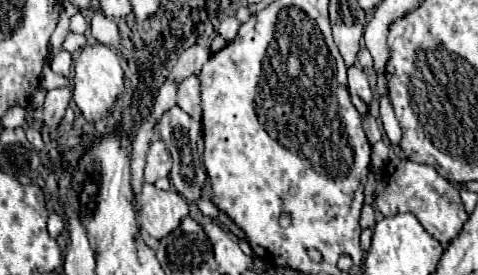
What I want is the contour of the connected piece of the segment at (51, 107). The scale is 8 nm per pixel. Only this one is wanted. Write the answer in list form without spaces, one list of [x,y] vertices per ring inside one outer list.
[[[53,88],[49,90],[45,96],[45,104],[43,110],[27,110],[37,122],[49,126],[49,128],[57,128],[59,122],[63,120],[63,114],[71,102],[71,88]]]

